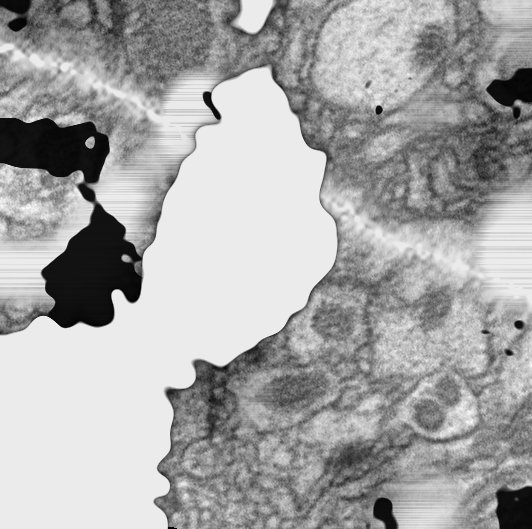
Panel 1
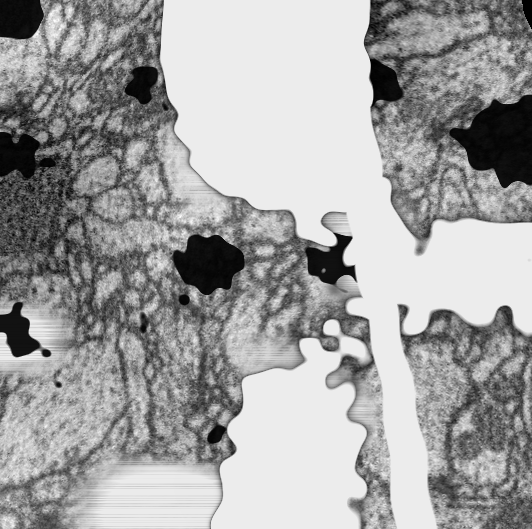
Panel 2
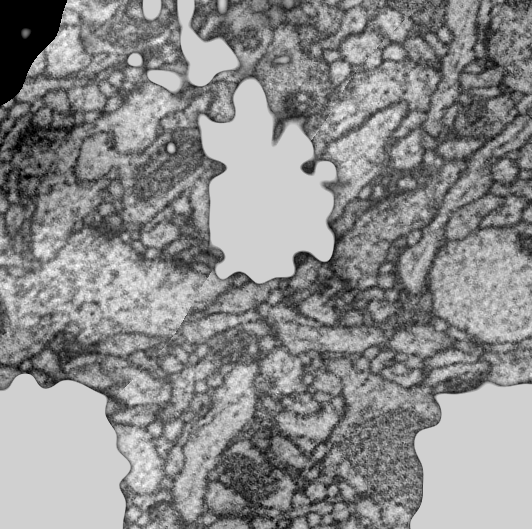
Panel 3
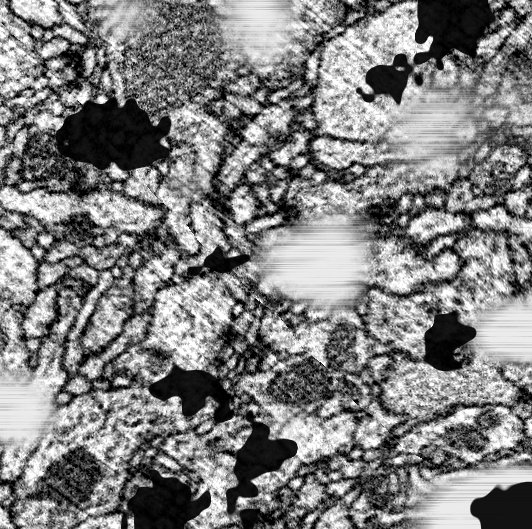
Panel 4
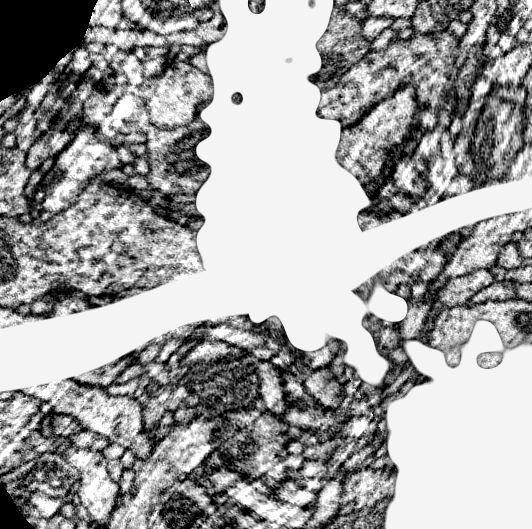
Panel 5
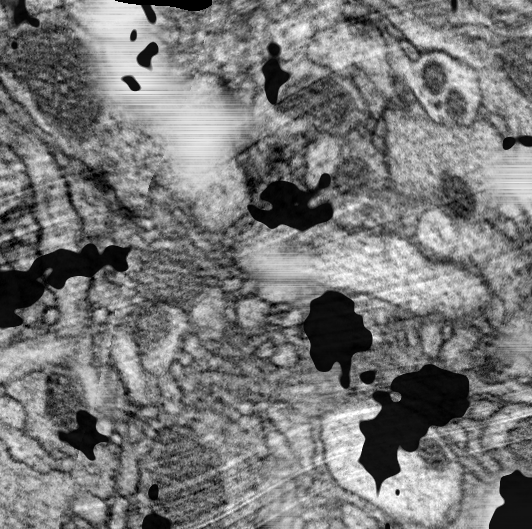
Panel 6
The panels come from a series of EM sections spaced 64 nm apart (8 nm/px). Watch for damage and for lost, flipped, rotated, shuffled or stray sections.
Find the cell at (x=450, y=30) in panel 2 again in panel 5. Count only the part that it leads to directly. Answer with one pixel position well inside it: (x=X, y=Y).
(x=119, y=420)

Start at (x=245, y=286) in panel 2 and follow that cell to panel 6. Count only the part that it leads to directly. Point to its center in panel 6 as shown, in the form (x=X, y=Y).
(x=278, y=242)

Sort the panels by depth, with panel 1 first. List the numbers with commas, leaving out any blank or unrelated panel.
1, 6, 5, 3, 4, 2

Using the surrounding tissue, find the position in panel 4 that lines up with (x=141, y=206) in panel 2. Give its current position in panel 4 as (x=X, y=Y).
(x=188, y=191)

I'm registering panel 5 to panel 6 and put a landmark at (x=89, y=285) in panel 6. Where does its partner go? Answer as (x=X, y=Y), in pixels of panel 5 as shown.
(x=141, y=409)

